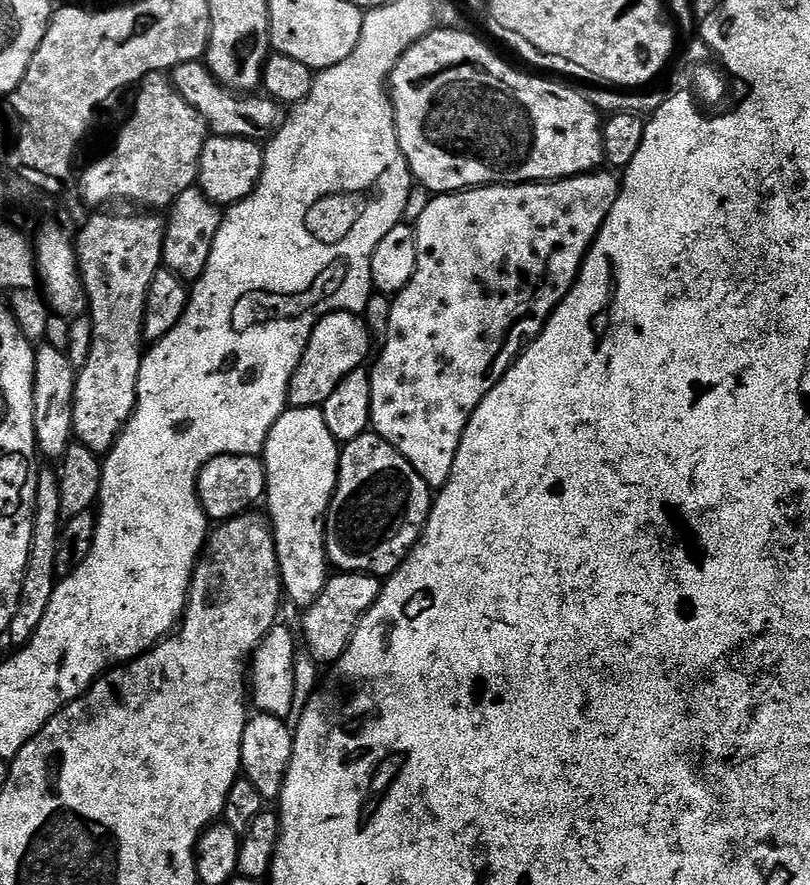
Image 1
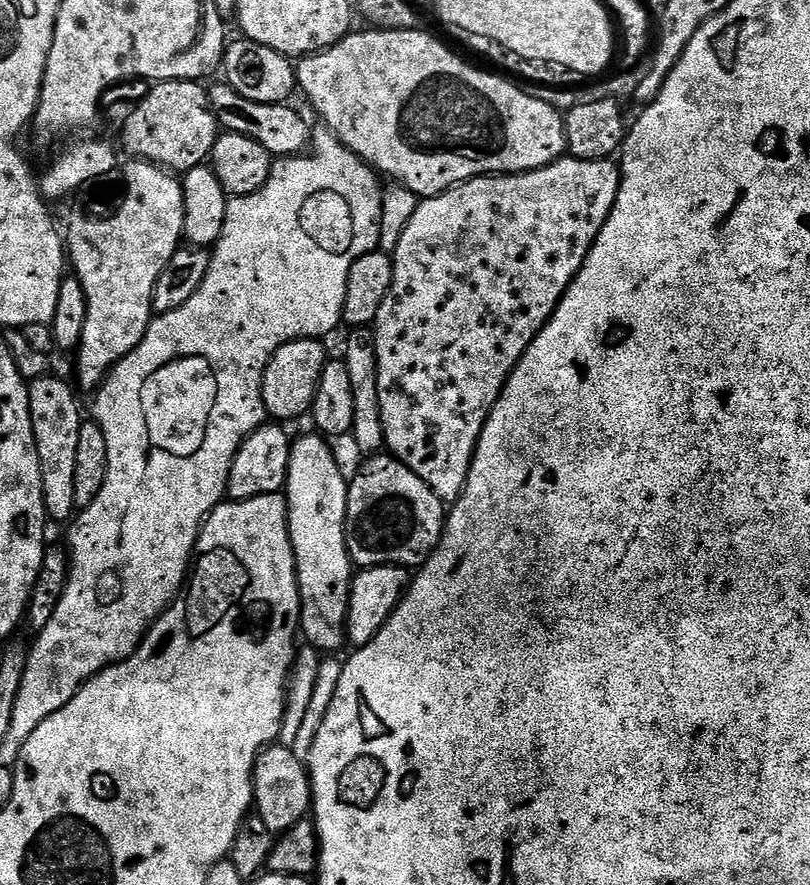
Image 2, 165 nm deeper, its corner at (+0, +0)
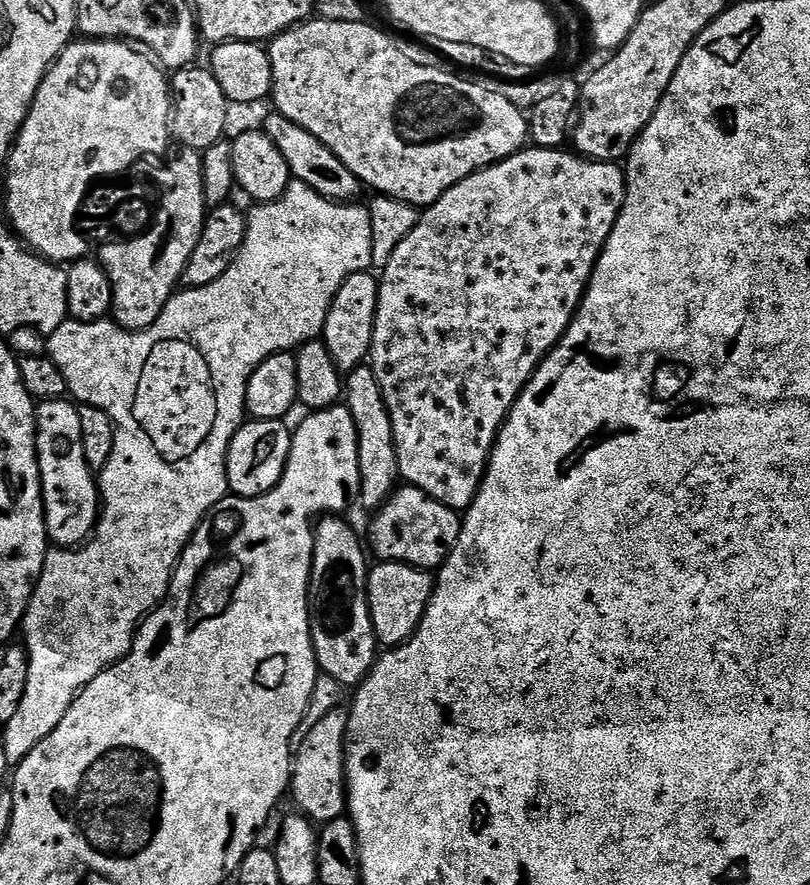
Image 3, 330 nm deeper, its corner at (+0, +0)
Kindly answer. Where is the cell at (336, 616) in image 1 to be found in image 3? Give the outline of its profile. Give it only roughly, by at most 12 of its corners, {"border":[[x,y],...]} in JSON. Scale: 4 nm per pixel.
{"border":[[380,562],[368,573],[377,641],[405,644],[432,598],[431,571]]}

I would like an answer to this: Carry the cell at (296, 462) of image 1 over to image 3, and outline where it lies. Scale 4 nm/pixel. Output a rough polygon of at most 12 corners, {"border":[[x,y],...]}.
{"border":[[317,523],[308,593],[319,671],[359,686],[378,659],[361,533]]}

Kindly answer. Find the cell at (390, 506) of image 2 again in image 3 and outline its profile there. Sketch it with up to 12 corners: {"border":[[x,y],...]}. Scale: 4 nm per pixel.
{"border":[[397,487],[366,532],[380,562],[439,570],[461,513]]}

